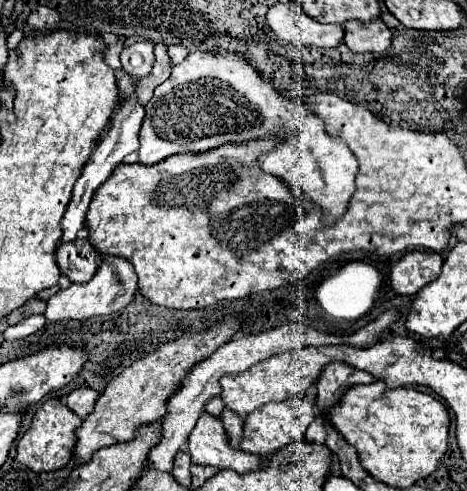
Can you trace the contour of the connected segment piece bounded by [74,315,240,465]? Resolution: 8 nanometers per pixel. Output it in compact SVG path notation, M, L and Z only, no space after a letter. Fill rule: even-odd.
M230 315L220 325L216 325L212 331L190 333L190 335L186 333L178 341L160 345L152 355L134 361L128 369L124 369L122 375L114 377L112 383L108 383L108 387L104 389L102 397L98 397L94 411L86 417L82 427L76 431L76 437L78 437L76 453L74 453L76 465L90 461L92 453L98 451L100 447L108 447L114 443L124 443L124 441L134 439L136 427L162 419L166 415L168 397L180 389L180 383L188 375L188 371L196 363L200 363L200 359L206 359L212 351L224 345L238 331L238 325L240 321L234 315Z

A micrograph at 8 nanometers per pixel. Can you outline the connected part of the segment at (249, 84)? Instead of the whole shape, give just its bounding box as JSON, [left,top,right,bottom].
[138,51,358,225]

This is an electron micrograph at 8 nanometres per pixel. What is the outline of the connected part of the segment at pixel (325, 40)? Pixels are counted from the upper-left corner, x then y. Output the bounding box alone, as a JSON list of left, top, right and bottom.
[266,3,344,47]

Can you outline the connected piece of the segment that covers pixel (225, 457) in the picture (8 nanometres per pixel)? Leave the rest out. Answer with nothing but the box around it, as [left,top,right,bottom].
[188,413,268,473]

